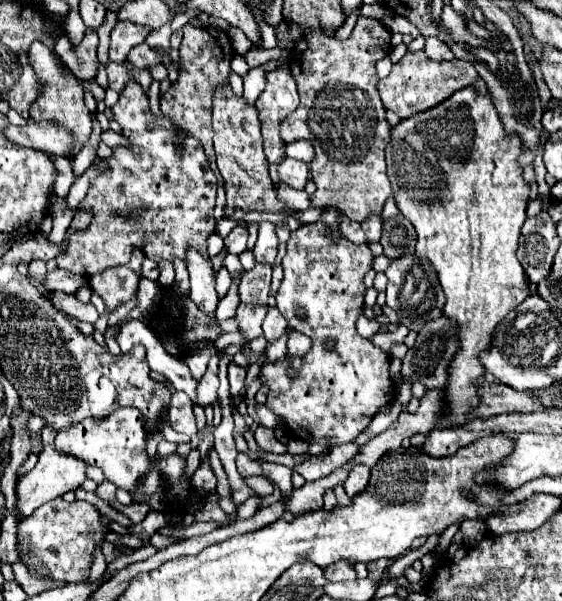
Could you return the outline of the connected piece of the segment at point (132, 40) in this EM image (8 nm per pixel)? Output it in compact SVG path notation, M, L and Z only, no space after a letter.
M118 21L110 33L110 51L108 61L122 63L132 47L140 45L150 31L146 27L132 25L128 21Z

